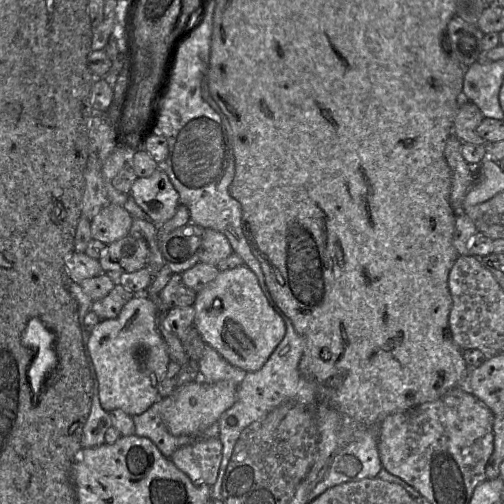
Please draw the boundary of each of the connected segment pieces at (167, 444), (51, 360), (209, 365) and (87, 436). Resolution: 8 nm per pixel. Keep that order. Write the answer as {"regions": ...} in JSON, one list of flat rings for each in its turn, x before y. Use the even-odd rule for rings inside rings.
{"regions":[[[159,401,142,414,132,416,132,419,135,425,135,435,148,438,159,452,168,459,184,445,210,438,218,438,219,436,219,420,194,435,172,435,167,430,161,417]],[[32,318,22,332,21,340,35,352,35,358,29,367,30,386,33,391,38,380,37,371,52,372,56,366,55,334,40,319]],[[207,344,196,364,200,379,209,384,229,381,237,386,246,375,246,371,228,363,214,348]],[[92,364,91,374,94,383,93,397,91,410,83,427,81,444,84,449,106,444,105,433,110,427,113,427,110,412,104,410,100,404,98,396,98,380]]]}

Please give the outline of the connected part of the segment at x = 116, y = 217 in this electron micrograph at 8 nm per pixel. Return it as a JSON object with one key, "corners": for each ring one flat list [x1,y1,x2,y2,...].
{"corners":[[109,203,91,220,91,235,107,245,129,235,133,217,123,206]]}

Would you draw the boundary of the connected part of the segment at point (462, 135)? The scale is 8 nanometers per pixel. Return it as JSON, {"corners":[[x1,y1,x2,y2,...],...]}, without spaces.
{"corners":[[463,100,453,122,453,135,462,143,490,145,477,134,477,128,484,118,475,104]]}

